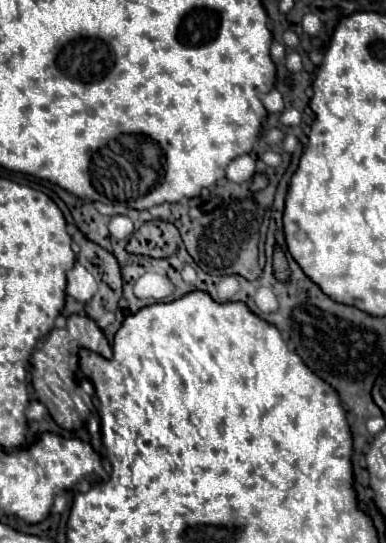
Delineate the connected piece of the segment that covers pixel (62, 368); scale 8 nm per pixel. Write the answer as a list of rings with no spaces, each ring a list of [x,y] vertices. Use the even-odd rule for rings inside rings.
[[[73,314],[67,319],[64,328],[54,329],[48,334],[42,348],[32,354],[32,386],[36,388],[36,398],[48,408],[50,416],[64,430],[74,430],[81,426],[94,409],[94,387],[90,381],[79,381],[78,353],[88,348],[104,358],[112,358],[112,348],[106,336],[87,315]]]

